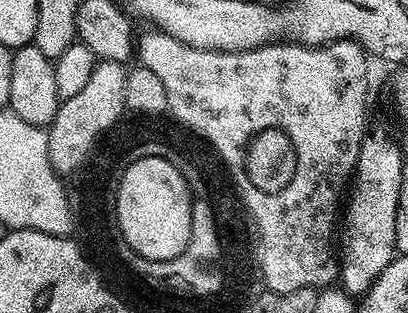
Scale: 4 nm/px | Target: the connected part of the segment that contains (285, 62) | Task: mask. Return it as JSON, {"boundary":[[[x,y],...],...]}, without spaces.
{"boundary":[[[155,27],[149,28],[147,31],[149,33],[144,33],[141,37],[139,34],[138,37],[138,61],[139,64],[145,65],[150,71],[154,71],[154,75],[158,75],[158,79],[162,79],[162,87],[166,87],[168,113],[171,116],[176,116],[186,128],[193,129],[198,136],[205,137],[216,148],[217,155],[228,164],[237,190],[241,187],[250,187],[250,181],[254,181],[260,189],[264,189],[264,193],[288,191],[288,195],[272,195],[268,201],[264,201],[264,199],[256,201],[254,195],[248,195],[248,198],[242,202],[243,207],[248,209],[255,222],[255,233],[260,239],[258,255],[261,257],[263,284],[268,285],[268,287],[282,287],[282,275],[294,275],[294,271],[298,271],[298,259],[308,259],[310,289],[319,291],[335,286],[340,275],[340,262],[334,252],[334,234],[338,229],[338,210],[342,205],[342,194],[345,192],[350,178],[356,172],[356,160],[366,136],[364,124],[368,121],[368,64],[370,64],[370,58],[365,53],[364,48],[357,41],[346,40],[331,41],[329,45],[313,46],[273,43],[257,49],[231,53],[230,51],[190,47]]]}

